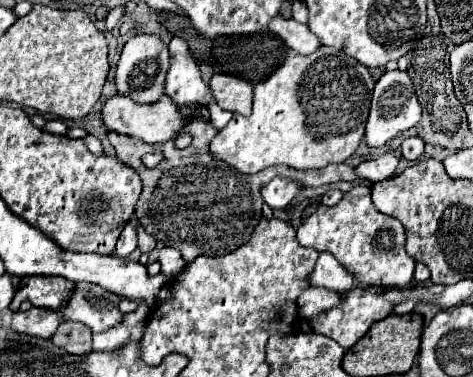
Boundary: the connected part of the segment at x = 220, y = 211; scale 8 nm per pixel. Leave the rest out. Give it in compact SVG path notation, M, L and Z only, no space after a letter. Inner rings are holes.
M192 119L186 123L186 133L192 135L192 143L186 149L178 149L174 145L174 139L162 145L146 145L142 139L108 131L108 139L116 149L116 159L132 167L142 179L142 193L136 203L138 223L154 239L178 249L186 261L192 261L198 255L226 255L228 251L244 245L248 241L248 235L252 233L252 227L256 227L262 215L264 201L260 199L260 187L264 187L264 183L272 181L274 177L286 177L304 183L304 187L308 183L310 187L320 187L326 183L358 179L354 175L354 169L346 163L328 165L320 171L266 167L254 175L244 175L234 167L228 167L226 163L212 159L212 155L208 153L208 143L216 135L216 129L210 123ZM146 153L162 153L164 159L156 167L148 169L142 163L142 155Z

